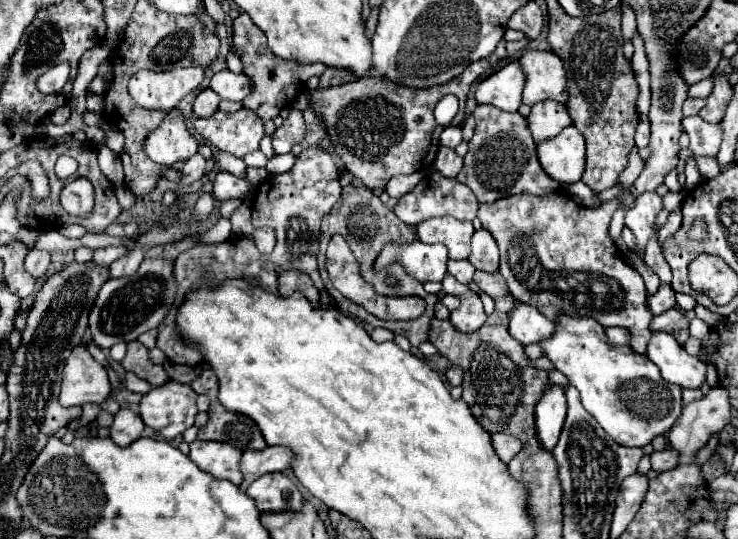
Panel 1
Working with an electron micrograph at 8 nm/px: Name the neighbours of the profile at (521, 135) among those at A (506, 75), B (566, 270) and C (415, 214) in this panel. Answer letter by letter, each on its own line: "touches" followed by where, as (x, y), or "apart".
A: touches (497, 108)
B: touches (521, 194)
C: touches (469, 188)

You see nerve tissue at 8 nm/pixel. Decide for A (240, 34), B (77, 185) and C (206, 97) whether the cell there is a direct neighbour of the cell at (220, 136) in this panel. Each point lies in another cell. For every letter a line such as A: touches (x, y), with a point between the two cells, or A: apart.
A: touches (254, 112)
B: apart
C: touches (205, 116)

